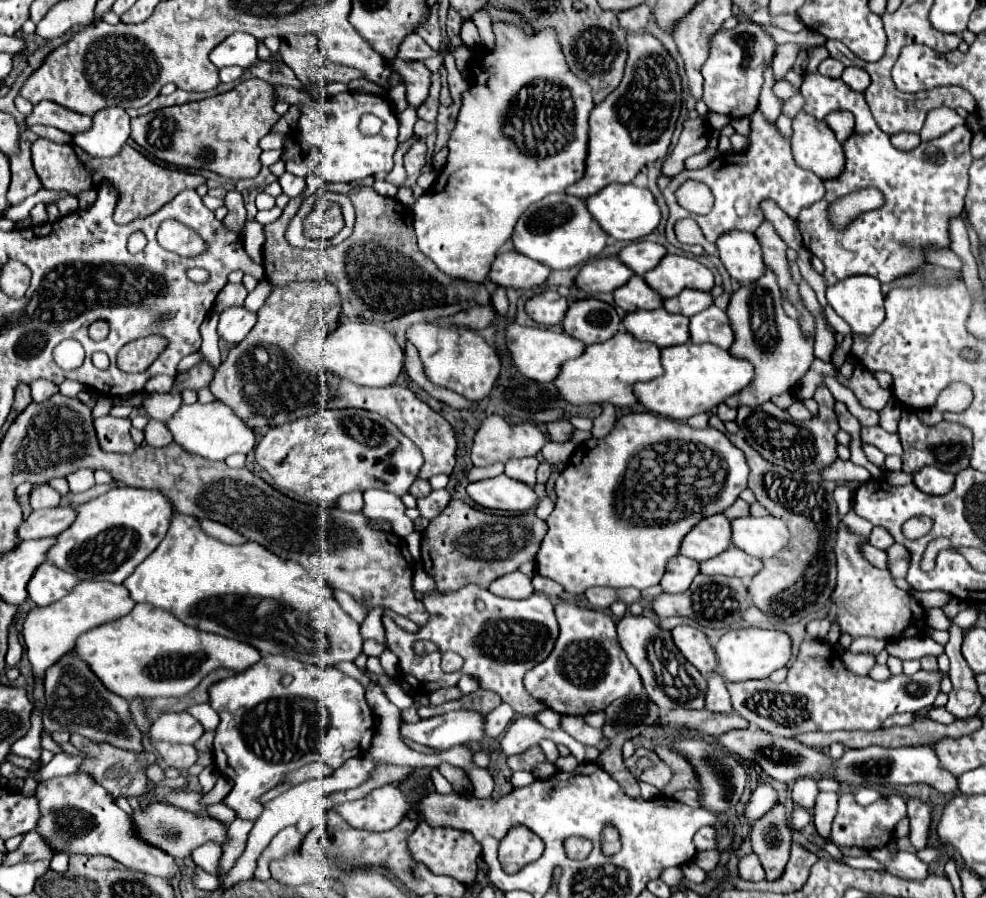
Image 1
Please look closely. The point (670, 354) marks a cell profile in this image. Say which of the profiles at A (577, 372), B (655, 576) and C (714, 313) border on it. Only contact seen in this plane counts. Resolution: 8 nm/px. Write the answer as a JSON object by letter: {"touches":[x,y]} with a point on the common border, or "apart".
{"A":{"touches":[649,380]},"B":{"touches":[664,416]},"C":{"touches":[711,343]}}

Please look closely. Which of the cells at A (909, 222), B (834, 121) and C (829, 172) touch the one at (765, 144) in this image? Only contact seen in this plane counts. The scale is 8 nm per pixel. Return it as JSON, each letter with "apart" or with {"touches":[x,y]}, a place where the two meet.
{"A":{"touches":[813,202]},"B":"apart","C":{"touches":[800,165]}}

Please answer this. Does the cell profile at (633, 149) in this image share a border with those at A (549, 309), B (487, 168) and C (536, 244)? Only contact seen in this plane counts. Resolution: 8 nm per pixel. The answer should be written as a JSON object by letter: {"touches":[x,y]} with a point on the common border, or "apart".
{"A":"apart","B":{"touches":[587,150]},"C":{"touches":[575,196]}}

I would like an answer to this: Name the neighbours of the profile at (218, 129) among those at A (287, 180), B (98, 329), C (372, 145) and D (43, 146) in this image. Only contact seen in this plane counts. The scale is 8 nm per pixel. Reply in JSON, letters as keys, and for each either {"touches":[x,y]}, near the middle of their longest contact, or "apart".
{"A":"apart","B":"apart","C":{"touches":[274,94]},"D":{"touches":[182,169]}}

